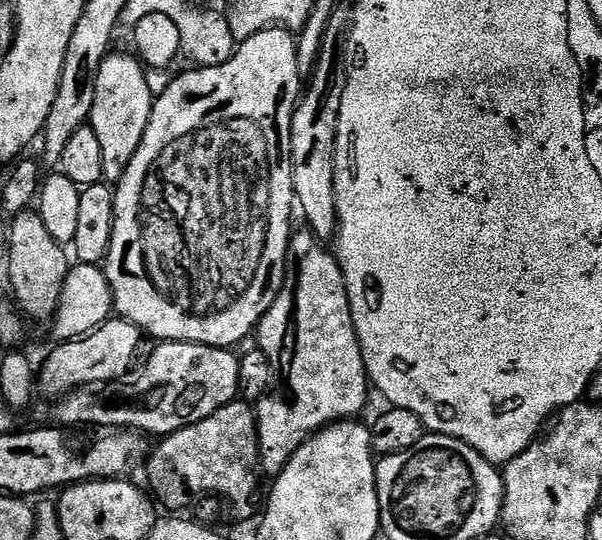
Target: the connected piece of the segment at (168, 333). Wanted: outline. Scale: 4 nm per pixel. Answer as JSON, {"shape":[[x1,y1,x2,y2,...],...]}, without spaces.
{"shape":[[271,27,262,29,256,35,252,35,248,40,241,42,235,48,234,58,228,63,224,63,220,67,190,67,187,73,182,73,178,78,171,80,167,84,163,93,157,94,154,102,154,110,148,119,148,127,144,131,144,139,140,143,140,147,136,151,136,155,132,155,132,163,128,163,128,171,124,171,124,175,116,182,114,189,114,226,112,227,112,239,108,247,108,255,104,262,104,272,110,290,114,296,114,308,117,316,124,321,131,321,137,329,141,329,147,338,155,337,155,342,164,341,187,341,188,343,196,343,197,345,215,345,218,349,230,349,238,347,246,336,253,334,257,330,258,325,262,322,262,316,268,311,268,307,272,307,272,303,278,298,278,292,282,290,282,285,286,281,286,256,290,250,290,239,292,236,292,228,290,229,290,216,296,213,296,202,294,200,294,184,292,183,292,139,290,138,290,120,294,114,294,106,298,104,300,94,304,89,304,79,298,70,296,63,296,55,298,54,298,42,293,32,289,33,286,27]]}

